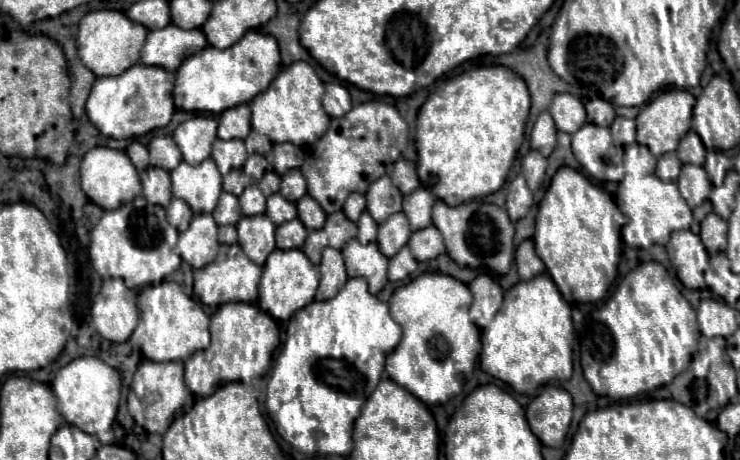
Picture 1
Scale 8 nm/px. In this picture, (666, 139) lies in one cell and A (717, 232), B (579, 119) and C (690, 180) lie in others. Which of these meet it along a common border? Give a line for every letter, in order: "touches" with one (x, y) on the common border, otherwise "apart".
A: apart
B: apart
C: apart

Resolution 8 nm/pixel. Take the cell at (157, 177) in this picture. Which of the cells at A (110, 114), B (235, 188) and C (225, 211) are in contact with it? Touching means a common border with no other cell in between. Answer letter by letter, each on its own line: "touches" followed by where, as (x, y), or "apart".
A: apart
B: apart
C: apart

